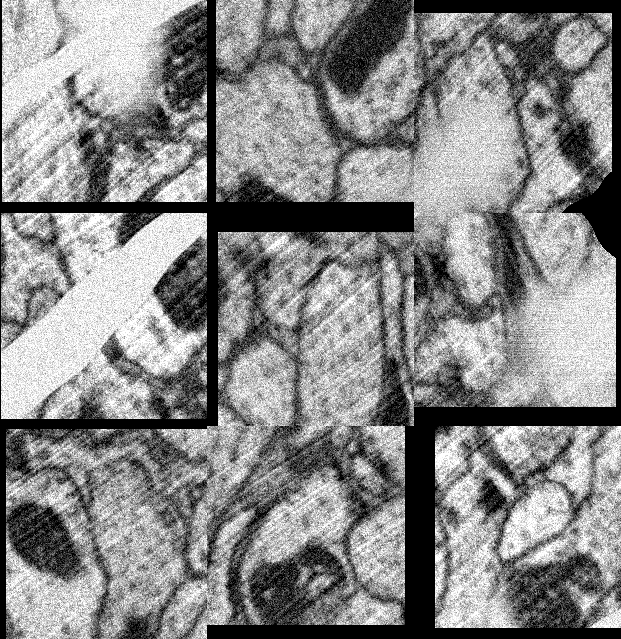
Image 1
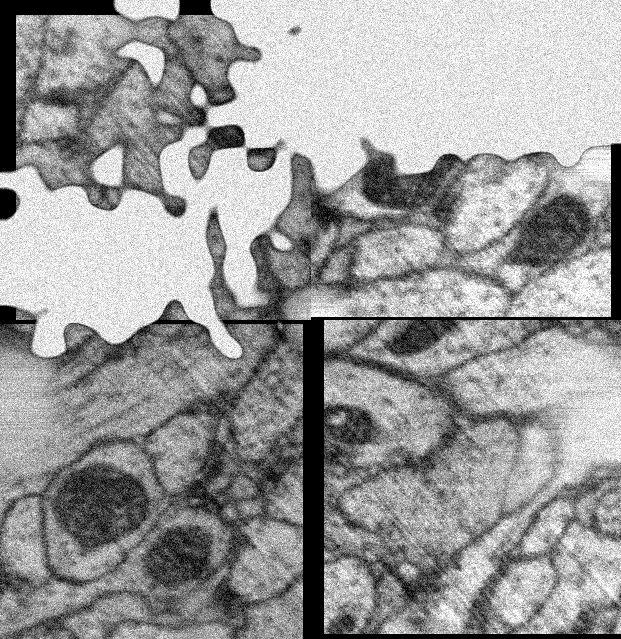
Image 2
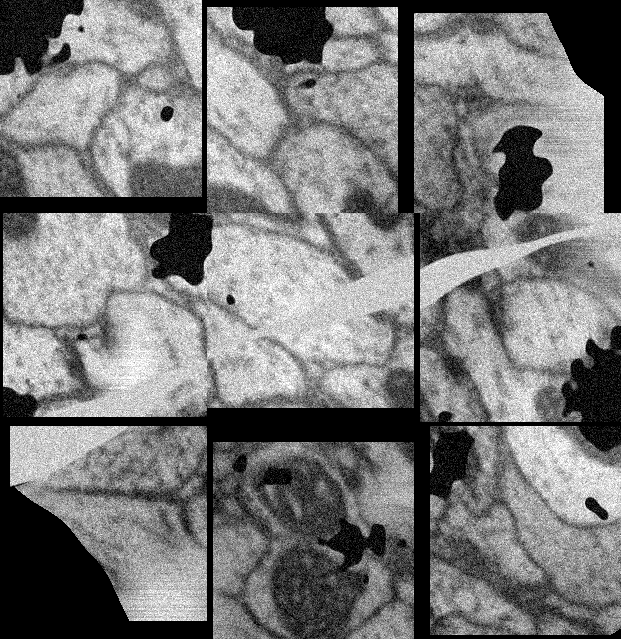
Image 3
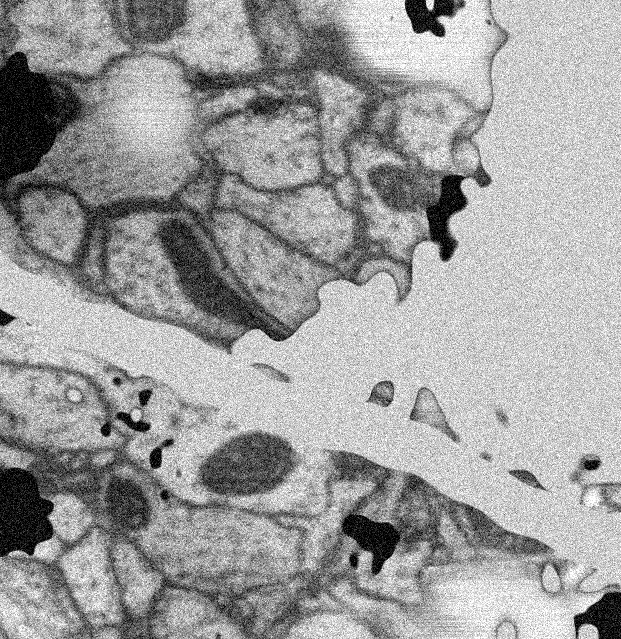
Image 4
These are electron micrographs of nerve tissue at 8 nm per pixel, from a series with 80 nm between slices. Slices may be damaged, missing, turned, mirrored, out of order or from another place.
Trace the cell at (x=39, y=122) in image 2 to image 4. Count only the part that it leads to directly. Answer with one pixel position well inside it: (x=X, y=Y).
(x=236, y=98)

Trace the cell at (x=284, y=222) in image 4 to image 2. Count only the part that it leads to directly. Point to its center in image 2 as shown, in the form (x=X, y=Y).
(x=273, y=554)

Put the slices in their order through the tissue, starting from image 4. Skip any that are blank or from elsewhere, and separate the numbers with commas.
4, 1, 3, 2

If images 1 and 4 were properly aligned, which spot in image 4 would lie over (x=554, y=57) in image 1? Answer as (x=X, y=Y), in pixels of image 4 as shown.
(x=68, y=499)

